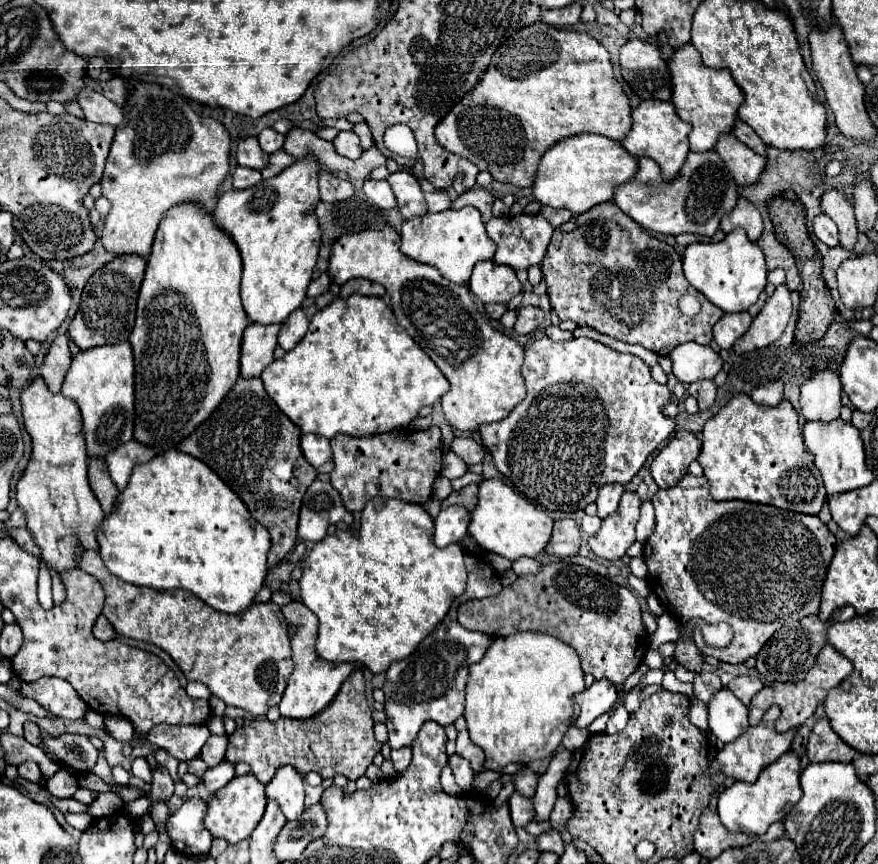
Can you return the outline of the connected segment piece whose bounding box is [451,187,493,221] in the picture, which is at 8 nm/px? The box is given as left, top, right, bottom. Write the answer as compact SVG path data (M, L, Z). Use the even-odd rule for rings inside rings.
M473 187L473 189L467 189L463 195L459 195L453 203L451 203L451 209L463 209L463 207L475 207L479 209L481 217L485 221L489 221L493 215L491 215L491 207L493 207L493 197L487 189L481 189L481 187Z

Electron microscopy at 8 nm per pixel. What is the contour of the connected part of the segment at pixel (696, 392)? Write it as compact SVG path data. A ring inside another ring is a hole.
M697 381L697 383L691 383L689 385L689 395L693 395L699 403L699 411L705 411L713 405L715 401L715 395L717 395L717 389L713 385L713 381Z

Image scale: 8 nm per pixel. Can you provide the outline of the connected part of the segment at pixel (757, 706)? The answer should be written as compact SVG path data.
M831 645L823 647L823 651L819 653L819 659L815 661L815 667L811 667L811 671L807 673L807 677L803 681L797 681L797 683L771 683L767 687L763 687L755 699L751 701L749 705L749 725L759 725L765 711L771 707L771 705L779 705L781 707L781 715L775 723L775 729L777 731L789 731L789 729L795 729L799 725L805 723L805 719L809 719L817 705L821 705L827 697L827 693L841 685L843 679L847 679L849 675L853 673L853 663L849 659L845 659L837 649L833 649Z

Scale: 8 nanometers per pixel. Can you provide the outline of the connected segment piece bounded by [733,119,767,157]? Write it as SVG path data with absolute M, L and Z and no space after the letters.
M737 119L737 125L735 125L735 131L733 131L735 137L739 137L739 141L743 141L747 147L751 147L755 153L759 155L767 155L767 145L761 141L761 137L743 121Z

